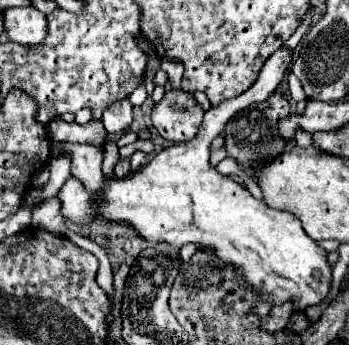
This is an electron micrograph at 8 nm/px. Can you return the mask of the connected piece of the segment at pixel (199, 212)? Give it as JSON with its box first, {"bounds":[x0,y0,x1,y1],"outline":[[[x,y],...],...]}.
{"bounds":[57,47,333,313],"outline":[[[287,47],[277,49],[265,61],[265,67],[263,67],[259,79],[243,95],[239,95],[235,99],[227,99],[221,105],[211,107],[205,113],[203,125],[201,125],[195,139],[191,139],[187,143],[165,147],[143,169],[135,171],[133,175],[127,175],[123,179],[109,177],[109,179],[103,181],[101,191],[87,191],[87,189],[83,189],[83,183],[79,183],[79,179],[69,177],[57,193],[57,199],[61,201],[61,215],[65,219],[69,219],[71,223],[77,223],[77,225],[89,225],[95,219],[103,219],[103,221],[109,221],[109,223],[119,221],[119,223],[133,227],[137,231],[137,235],[145,241],[165,241],[165,243],[169,243],[171,247],[177,247],[177,249],[181,249],[187,243],[193,243],[201,249],[211,249],[211,253],[215,257],[219,257],[223,263],[227,263],[235,269],[235,281],[241,287],[255,291],[269,305],[283,305],[283,303],[291,301],[293,313],[305,311],[307,307],[313,307],[313,305],[327,301],[329,291],[331,291],[331,279],[333,279],[331,277],[333,269],[331,269],[331,263],[327,259],[327,251],[321,245],[317,245],[303,231],[299,219],[295,219],[291,213],[275,211],[275,209],[267,207],[265,201],[255,199],[245,187],[241,187],[231,177],[221,175],[209,163],[211,141],[223,131],[227,121],[237,111],[249,107],[251,103],[265,101],[277,89],[277,85],[283,81],[291,63],[293,63],[293,51],[287,49]]]}

